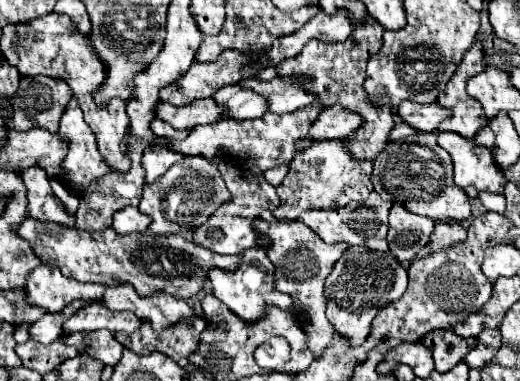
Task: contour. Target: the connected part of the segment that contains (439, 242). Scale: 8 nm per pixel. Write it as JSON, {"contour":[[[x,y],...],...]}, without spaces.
{"contour":[[[434,220],[434,232],[430,234],[428,248],[430,252],[440,252],[452,248],[454,244],[462,244],[464,240],[466,240],[466,228],[458,220],[450,222]]]}

